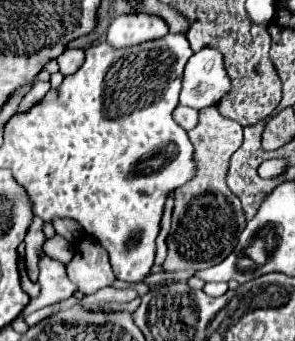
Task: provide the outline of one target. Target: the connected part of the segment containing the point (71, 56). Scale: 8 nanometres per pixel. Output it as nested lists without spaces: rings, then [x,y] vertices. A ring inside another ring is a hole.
[[[66,49],[58,59],[58,65],[60,65],[60,71],[62,71],[62,75],[70,75],[70,73],[74,73],[76,69],[78,69],[78,65],[82,65],[82,61],[84,61],[84,51],[82,49]]]

